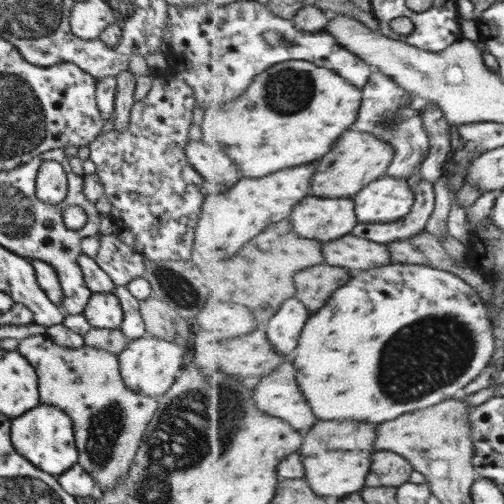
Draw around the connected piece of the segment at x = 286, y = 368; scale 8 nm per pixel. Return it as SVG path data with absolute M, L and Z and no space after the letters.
M285 362L276 370L249 382L253 396L257 396L257 408L289 421L300 432L311 429L319 420L299 390L293 362Z

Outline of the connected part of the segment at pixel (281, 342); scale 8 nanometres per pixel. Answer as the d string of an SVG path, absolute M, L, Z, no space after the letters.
M296 297L283 302L264 326L265 335L273 348L283 356L292 356L311 314L308 306Z

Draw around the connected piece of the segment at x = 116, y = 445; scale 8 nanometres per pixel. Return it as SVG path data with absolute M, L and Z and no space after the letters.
M42 334L18 340L16 351L25 357L36 372L39 402L59 408L69 416L78 452L76 463L91 475L96 492L103 492L105 488L111 489L111 484L117 485L119 477L125 475L131 465L131 459L141 443L141 435L157 408L158 397L143 396L139 392L129 390L118 372L117 357L111 352L85 345L79 348L63 348Z

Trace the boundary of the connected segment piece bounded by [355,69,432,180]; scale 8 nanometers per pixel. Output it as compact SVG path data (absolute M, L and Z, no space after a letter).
M373 69L372 76L362 88L364 93L363 106L361 106L361 116L357 118L357 128L359 132L369 132L393 144L397 150L396 158L393 159L392 166L389 167L387 174L397 178L408 180L417 170L420 170L423 158L426 158L431 150L429 131L425 127L424 116L421 115L422 109L411 108L407 91L401 88L392 76L382 73L378 69Z

